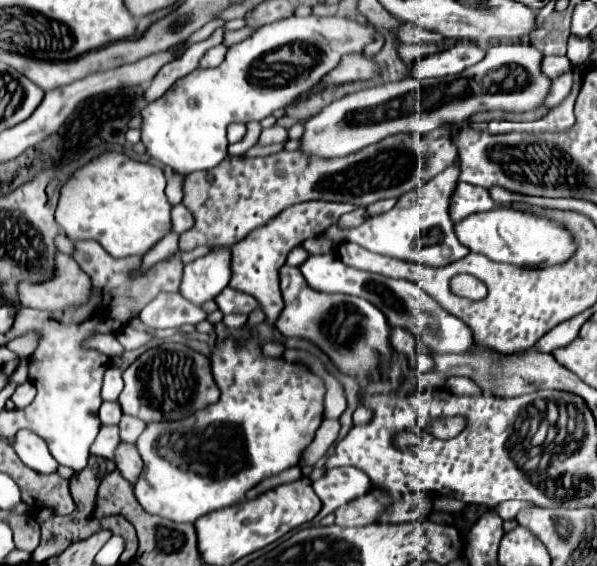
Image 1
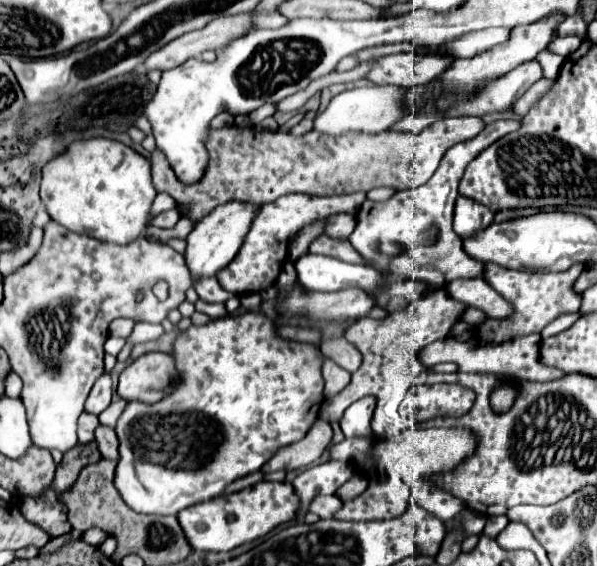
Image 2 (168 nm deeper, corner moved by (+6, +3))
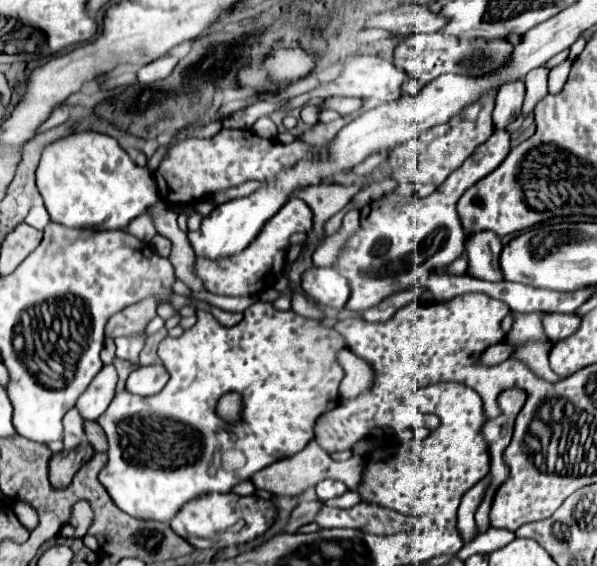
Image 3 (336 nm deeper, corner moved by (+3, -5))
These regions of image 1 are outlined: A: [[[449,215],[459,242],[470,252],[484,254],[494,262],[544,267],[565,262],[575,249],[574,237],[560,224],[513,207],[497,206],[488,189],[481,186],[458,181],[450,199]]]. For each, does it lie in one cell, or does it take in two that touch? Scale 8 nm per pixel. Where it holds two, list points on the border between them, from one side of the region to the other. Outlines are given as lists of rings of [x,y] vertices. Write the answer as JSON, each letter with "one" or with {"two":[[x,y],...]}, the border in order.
{"A":{"two":[[496,206],[470,213],[454,223]]}}

